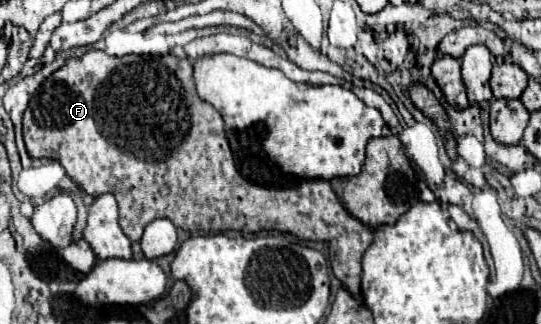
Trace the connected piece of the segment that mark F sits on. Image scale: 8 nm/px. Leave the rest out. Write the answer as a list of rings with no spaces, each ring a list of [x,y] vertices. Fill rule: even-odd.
[[[89,50],[81,58],[69,58],[63,68],[41,84],[37,96],[31,98],[23,116],[23,138],[31,158],[59,160],[67,176],[93,198],[107,192],[113,194],[119,204],[119,226],[133,242],[141,240],[145,226],[155,218],[167,218],[175,228],[189,230],[191,234],[225,230],[255,234],[261,230],[279,230],[303,240],[323,240],[331,244],[333,274],[359,298],[361,256],[373,242],[373,230],[343,208],[327,180],[305,180],[297,187],[275,190],[261,188],[239,174],[223,130],[223,118],[211,104],[197,96],[193,64],[185,58],[173,54],[131,54],[109,60],[101,50]]]

